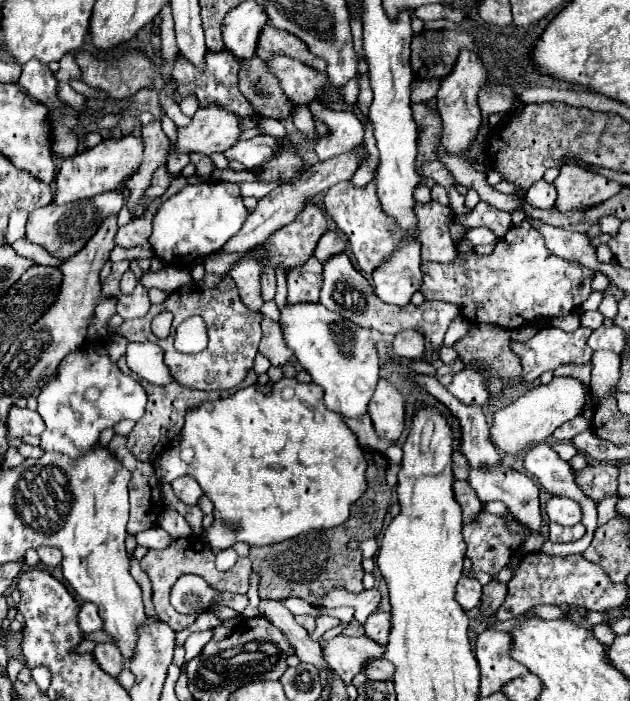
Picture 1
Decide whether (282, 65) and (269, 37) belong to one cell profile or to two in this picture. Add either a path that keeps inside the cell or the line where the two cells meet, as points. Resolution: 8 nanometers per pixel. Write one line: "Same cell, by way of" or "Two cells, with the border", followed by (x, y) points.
Two cells, with the border (265, 61), (271, 60), (275, 55), (284, 55), (301, 60), (309, 67), (326, 73)

